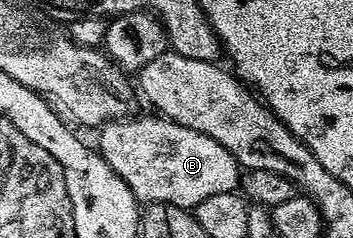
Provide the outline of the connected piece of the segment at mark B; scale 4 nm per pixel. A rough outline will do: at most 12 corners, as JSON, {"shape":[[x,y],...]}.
{"shape":[[161,115],[96,148],[139,203],[194,210],[240,185],[216,139]]}

